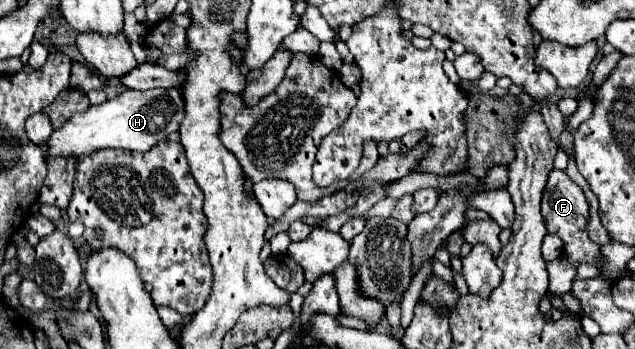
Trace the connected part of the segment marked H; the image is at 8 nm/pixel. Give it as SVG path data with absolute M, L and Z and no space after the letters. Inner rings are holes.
M127 89L121 95L105 101L101 105L89 107L85 113L73 115L61 129L53 131L47 145L47 155L51 157L79 157L103 147L127 149L127 151L143 151L147 153L157 141L165 141L167 135L179 131L181 119L185 117L185 99L181 89L149 89L149 91L133 91Z

